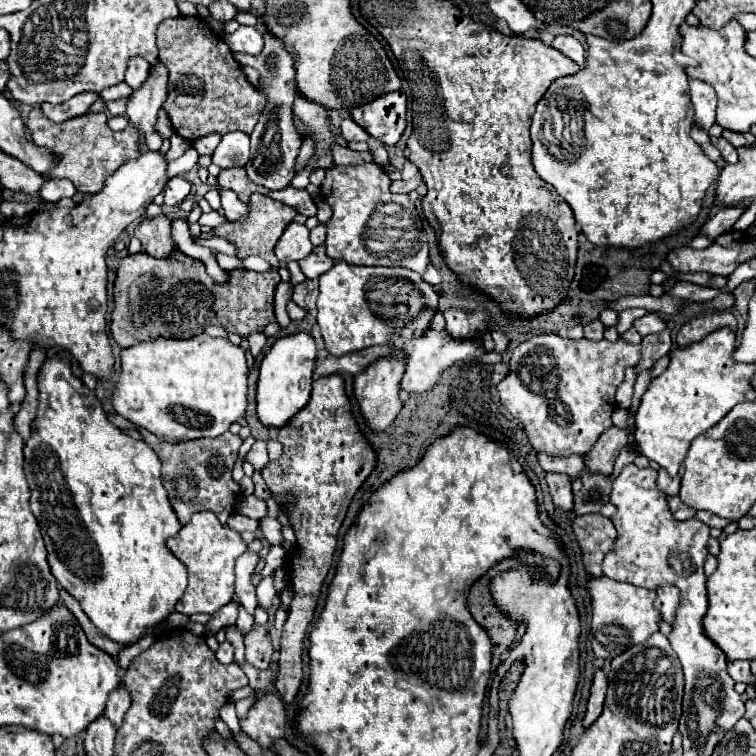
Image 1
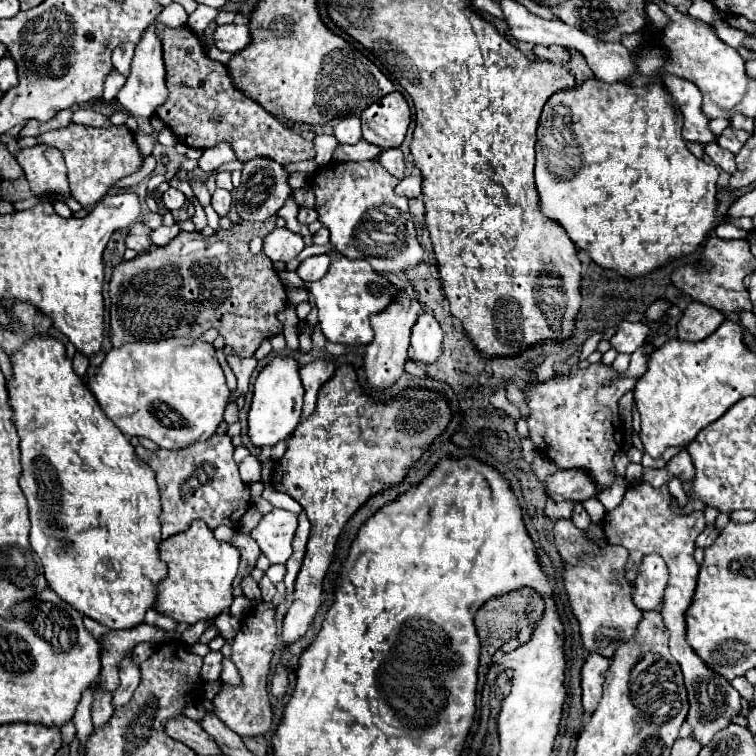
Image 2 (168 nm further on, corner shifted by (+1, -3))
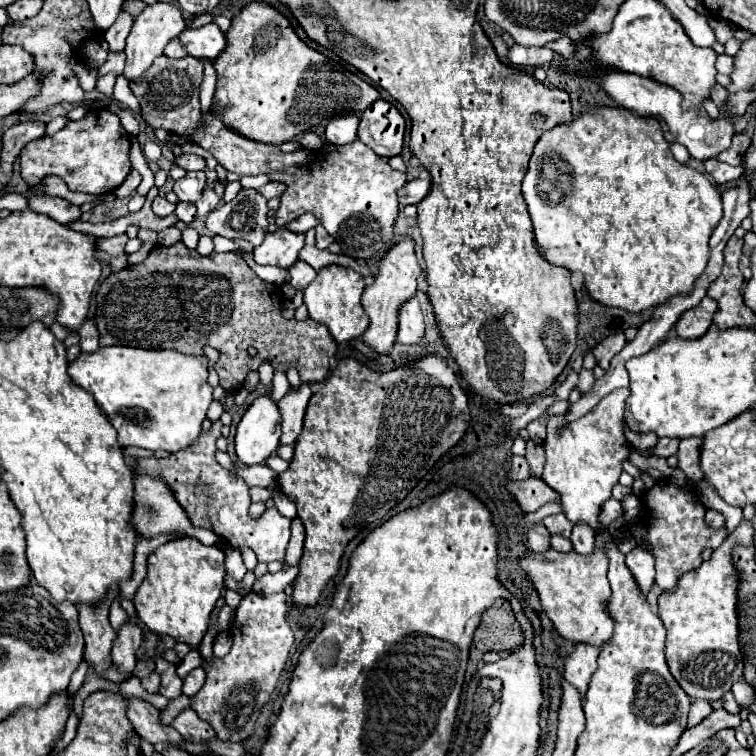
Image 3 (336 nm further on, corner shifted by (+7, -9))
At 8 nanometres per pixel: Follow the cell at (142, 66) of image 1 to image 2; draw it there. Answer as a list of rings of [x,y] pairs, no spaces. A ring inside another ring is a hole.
[[[131,42],[121,44],[121,46],[113,52],[113,66],[115,66],[115,70],[121,72],[125,78],[129,76],[129,70],[131,70],[133,52],[135,52],[135,46],[133,46]]]

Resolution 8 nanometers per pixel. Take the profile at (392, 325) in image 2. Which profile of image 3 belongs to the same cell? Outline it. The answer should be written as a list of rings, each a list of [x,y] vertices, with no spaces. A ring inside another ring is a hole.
[[[401,238],[377,262],[377,268],[379,268],[379,274],[365,288],[363,298],[361,298],[361,304],[363,304],[365,312],[371,318],[369,328],[363,334],[363,342],[369,344],[371,348],[375,348],[377,352],[385,354],[393,346],[393,342],[397,338],[397,314],[399,314],[399,306],[405,300],[409,300],[409,298],[415,296],[415,292],[417,292],[417,276],[423,272],[423,264],[421,264],[421,258],[417,258],[415,242],[411,238]]]

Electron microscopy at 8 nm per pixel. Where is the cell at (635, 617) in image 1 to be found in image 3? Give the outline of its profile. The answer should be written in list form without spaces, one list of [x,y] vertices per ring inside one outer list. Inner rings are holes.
[[[597,540],[597,548],[589,556],[581,556],[577,552],[557,552],[549,548],[543,554],[527,552],[523,558],[519,558],[519,568],[523,570],[525,578],[533,584],[543,612],[553,622],[555,630],[579,644],[589,642],[601,648],[605,642],[611,640],[613,634],[613,620],[605,612],[605,604],[611,596],[609,580],[607,580],[607,556],[603,554],[603,540]]]

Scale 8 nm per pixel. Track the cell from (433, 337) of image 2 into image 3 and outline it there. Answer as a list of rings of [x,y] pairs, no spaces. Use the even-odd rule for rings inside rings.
[[[417,298],[407,300],[403,308],[399,308],[399,342],[409,342],[417,344],[423,338],[423,314],[419,308]]]

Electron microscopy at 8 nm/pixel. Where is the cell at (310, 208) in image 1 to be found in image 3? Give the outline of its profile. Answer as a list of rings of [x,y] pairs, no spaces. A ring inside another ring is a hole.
[[[303,214],[303,216],[299,216],[297,220],[293,220],[291,224],[287,224],[287,228],[293,230],[293,232],[307,232],[307,230],[311,230],[311,228],[317,228],[317,224],[319,224],[319,220],[315,220],[315,216]]]

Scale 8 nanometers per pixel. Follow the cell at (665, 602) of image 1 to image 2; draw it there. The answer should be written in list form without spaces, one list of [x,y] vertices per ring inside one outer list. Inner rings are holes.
[[[649,554],[639,566],[639,576],[633,586],[635,604],[641,610],[655,610],[663,602],[667,582],[669,574],[663,558],[657,554]]]

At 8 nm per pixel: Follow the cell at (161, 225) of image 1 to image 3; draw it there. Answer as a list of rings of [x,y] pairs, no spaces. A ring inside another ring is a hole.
[[[121,234],[121,236],[113,236],[113,238],[97,238],[97,250],[103,250],[107,252],[109,256],[119,256],[119,254],[125,254],[125,244],[127,244],[127,234]]]

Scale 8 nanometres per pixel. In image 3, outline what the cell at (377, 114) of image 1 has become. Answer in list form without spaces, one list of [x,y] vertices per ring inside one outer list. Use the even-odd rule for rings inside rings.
[[[377,100],[375,104],[371,104],[371,108],[363,112],[357,136],[379,156],[391,158],[401,154],[403,134],[405,118],[401,116],[401,112],[393,104]]]

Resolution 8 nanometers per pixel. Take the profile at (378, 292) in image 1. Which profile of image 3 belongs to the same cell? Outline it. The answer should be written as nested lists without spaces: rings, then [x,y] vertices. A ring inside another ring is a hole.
[[[337,264],[321,268],[317,272],[317,278],[305,288],[305,304],[309,308],[309,316],[315,322],[325,324],[337,344],[359,338],[369,326],[369,316],[365,314],[359,302],[363,288],[365,288],[365,278],[359,272],[355,272],[349,266],[337,266]]]

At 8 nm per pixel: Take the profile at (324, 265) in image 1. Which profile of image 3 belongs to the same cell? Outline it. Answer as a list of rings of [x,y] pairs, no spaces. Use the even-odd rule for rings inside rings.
[[[297,260],[291,268],[289,268],[289,284],[295,290],[303,290],[307,288],[307,284],[317,276],[317,272],[303,260]]]

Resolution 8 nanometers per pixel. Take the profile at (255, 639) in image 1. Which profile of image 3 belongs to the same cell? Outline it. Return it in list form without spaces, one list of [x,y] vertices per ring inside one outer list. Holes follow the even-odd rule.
[[[249,592],[241,598],[231,624],[233,646],[223,658],[211,658],[201,662],[207,680],[203,688],[191,696],[191,708],[197,716],[209,722],[219,740],[243,742],[253,734],[253,726],[259,718],[263,704],[269,700],[281,670],[289,658],[293,646],[293,632],[287,624],[287,594],[257,594]]]

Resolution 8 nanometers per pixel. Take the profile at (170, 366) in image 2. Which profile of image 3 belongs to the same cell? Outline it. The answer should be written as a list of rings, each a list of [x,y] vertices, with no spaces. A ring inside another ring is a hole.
[[[101,346],[95,352],[81,352],[69,362],[69,376],[73,382],[95,396],[97,406],[117,430],[117,442],[127,446],[139,446],[149,450],[177,452],[187,448],[201,434],[207,408],[213,402],[213,388],[207,384],[207,358],[187,356],[177,350],[135,350],[127,346]]]

